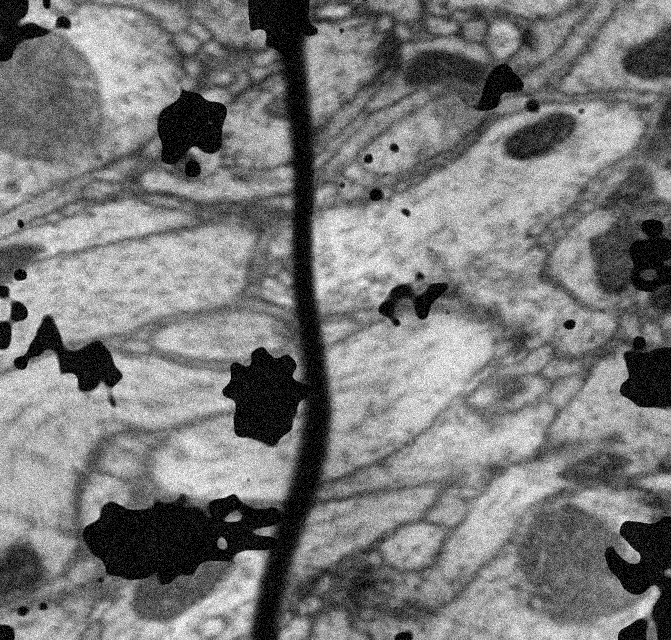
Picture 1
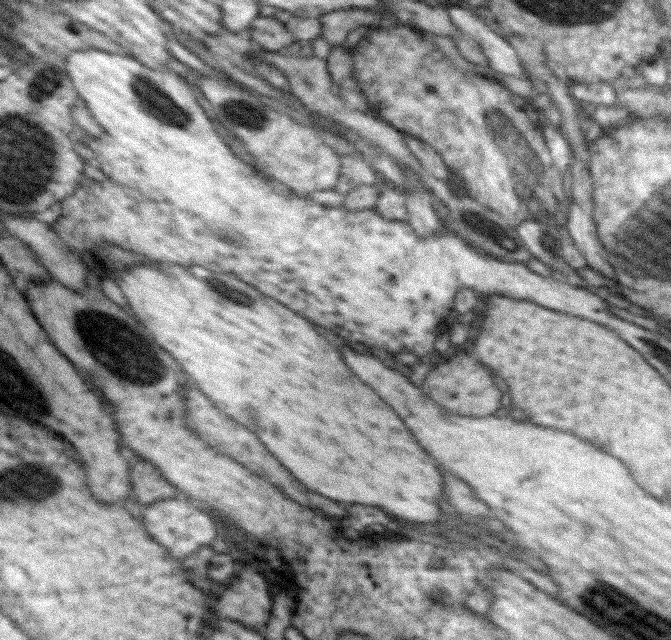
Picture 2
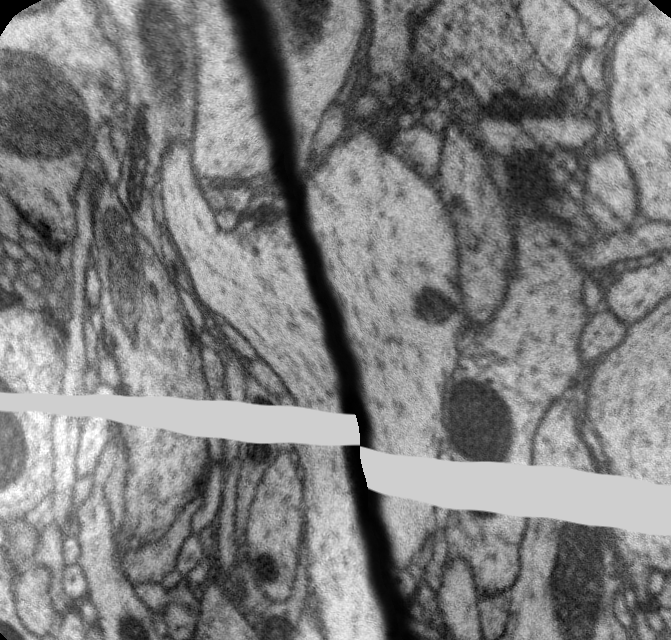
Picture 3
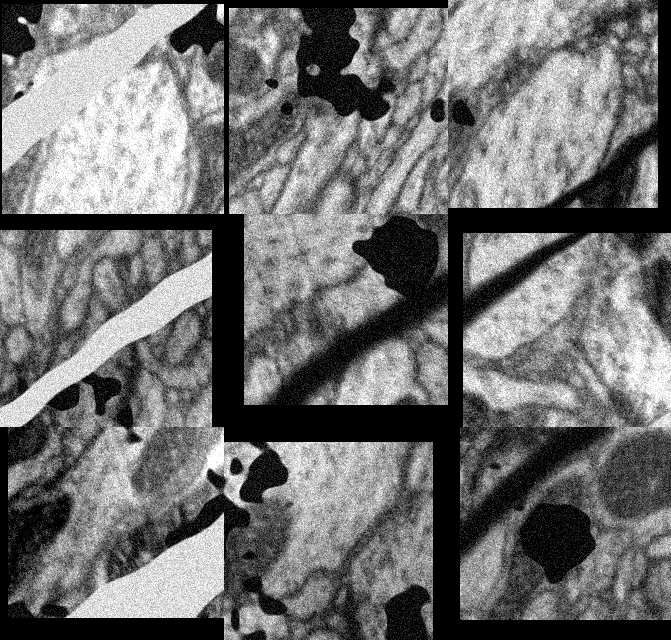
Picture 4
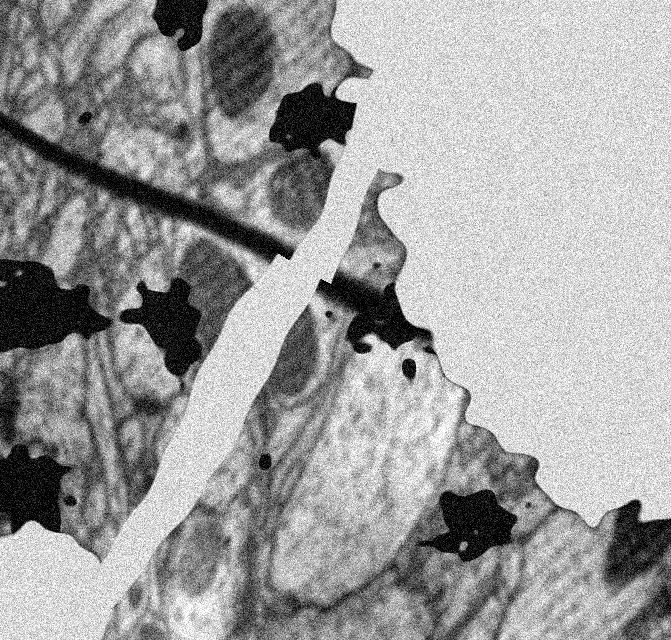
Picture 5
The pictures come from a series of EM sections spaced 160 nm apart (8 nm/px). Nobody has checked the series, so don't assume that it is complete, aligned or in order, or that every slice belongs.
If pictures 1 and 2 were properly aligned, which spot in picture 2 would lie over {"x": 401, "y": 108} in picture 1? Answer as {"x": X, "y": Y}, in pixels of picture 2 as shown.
{"x": 310, "y": 125}

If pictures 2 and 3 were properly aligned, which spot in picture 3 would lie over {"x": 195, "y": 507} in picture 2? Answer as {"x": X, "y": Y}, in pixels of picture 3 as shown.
{"x": 602, "y": 289}

